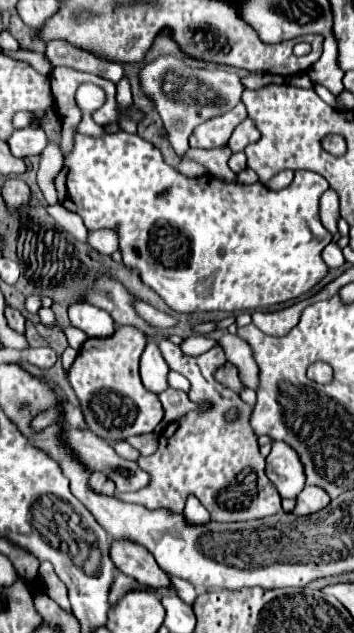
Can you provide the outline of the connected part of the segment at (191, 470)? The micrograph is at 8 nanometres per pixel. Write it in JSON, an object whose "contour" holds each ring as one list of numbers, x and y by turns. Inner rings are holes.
{"contour":[[166,339,156,343,168,367,182,373,190,381,192,389,188,391,188,397,198,405,208,401,210,409,194,409,184,415,184,419,168,425,160,435,158,451,138,459,140,467,152,475,152,483,136,493,118,495,118,499,140,503,148,509,170,507,172,511,182,511,186,497,194,493,214,521,250,521,280,513,282,497,264,473,264,457,258,451,256,435,248,423,252,407,242,403,238,393,220,387,220,383,212,379,212,371,226,361,224,349,220,345,214,345,210,351,198,357,188,357,178,349,178,345],[230,409,240,411,240,417,228,421,226,413]]}

